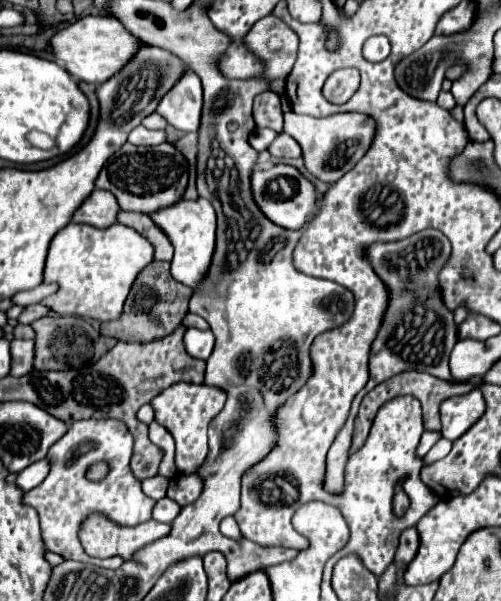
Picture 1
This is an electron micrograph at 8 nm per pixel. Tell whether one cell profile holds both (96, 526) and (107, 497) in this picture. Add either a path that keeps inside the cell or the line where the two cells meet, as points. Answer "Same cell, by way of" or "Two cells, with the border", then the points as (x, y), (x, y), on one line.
Two cells, with the border (87, 552), (79, 541), (78, 530), (81, 523), (85, 522), (91, 515), (95, 513), (104, 515), (105, 518), (111, 518), (113, 523), (126, 526)

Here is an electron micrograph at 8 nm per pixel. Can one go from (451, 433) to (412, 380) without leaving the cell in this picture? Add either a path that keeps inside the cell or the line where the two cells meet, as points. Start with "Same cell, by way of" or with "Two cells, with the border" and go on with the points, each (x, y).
Two cells, with the border (440, 431), (442, 427), (440, 420), (441, 403), (451, 397), (467, 394), (476, 386)

